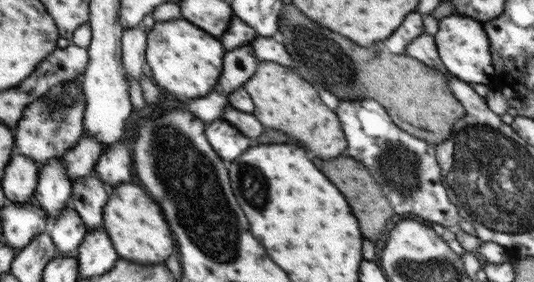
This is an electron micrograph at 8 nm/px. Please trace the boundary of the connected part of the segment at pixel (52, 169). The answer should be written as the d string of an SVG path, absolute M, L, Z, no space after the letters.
M63 158L51 159L41 167L36 201L49 213L50 217L61 216L62 210L74 201L74 182L68 175L68 166Z

